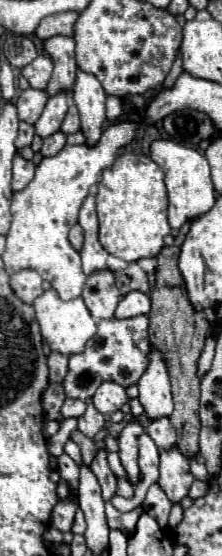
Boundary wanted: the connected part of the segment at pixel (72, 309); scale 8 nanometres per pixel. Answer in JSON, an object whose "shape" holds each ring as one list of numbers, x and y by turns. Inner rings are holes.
{"shape":[[49,289,45,291,35,303,35,317,37,317,37,323,41,327,41,335,43,339,47,341,47,345,51,347,51,351,57,351,57,353,63,353,63,355,75,355,75,353,83,353,85,349,85,343,95,335,97,331,97,323,93,321,93,317,89,315,85,303,81,297,77,299,71,299,71,301,61,301,59,295]]}

